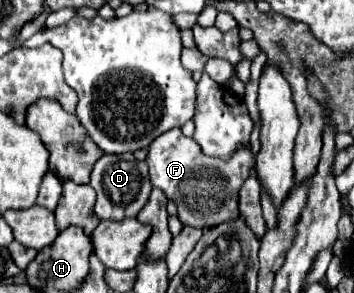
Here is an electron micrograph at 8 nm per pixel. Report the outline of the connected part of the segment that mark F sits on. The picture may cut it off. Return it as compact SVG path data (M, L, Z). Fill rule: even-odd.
M176 128L152 142L146 162L150 166L152 186L160 188L168 200L178 204L178 218L188 226L212 228L238 216L238 192L250 174L254 158L250 148L236 150L228 162L204 156L200 146Z

